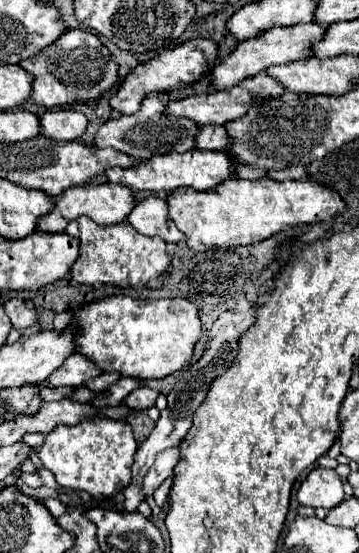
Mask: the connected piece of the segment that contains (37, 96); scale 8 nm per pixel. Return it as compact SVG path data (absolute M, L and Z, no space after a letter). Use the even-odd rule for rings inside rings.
M67 30L63 36L57 38L57 42L23 60L21 66L35 78L31 90L33 102L45 108L61 108L67 104L99 98L115 86L119 68L113 62L107 46L103 46L95 34L85 30Z

